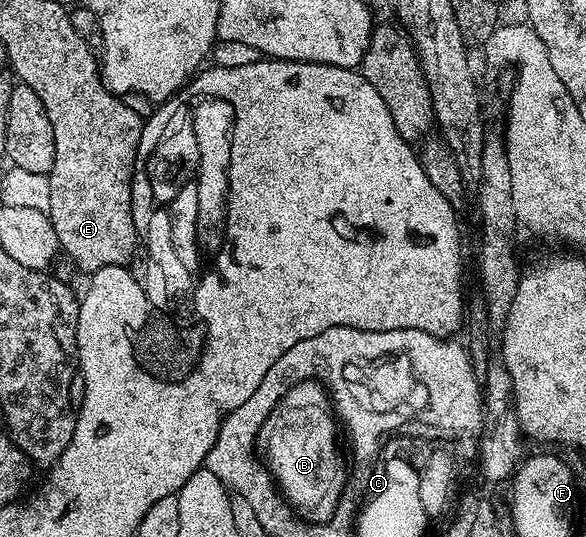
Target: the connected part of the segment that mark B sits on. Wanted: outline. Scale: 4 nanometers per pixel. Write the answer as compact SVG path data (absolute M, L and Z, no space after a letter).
M318 381L292 387L267 416L257 435L257 448L283 497L301 519L327 518L335 506L343 468L335 450L335 411L328 391Z

